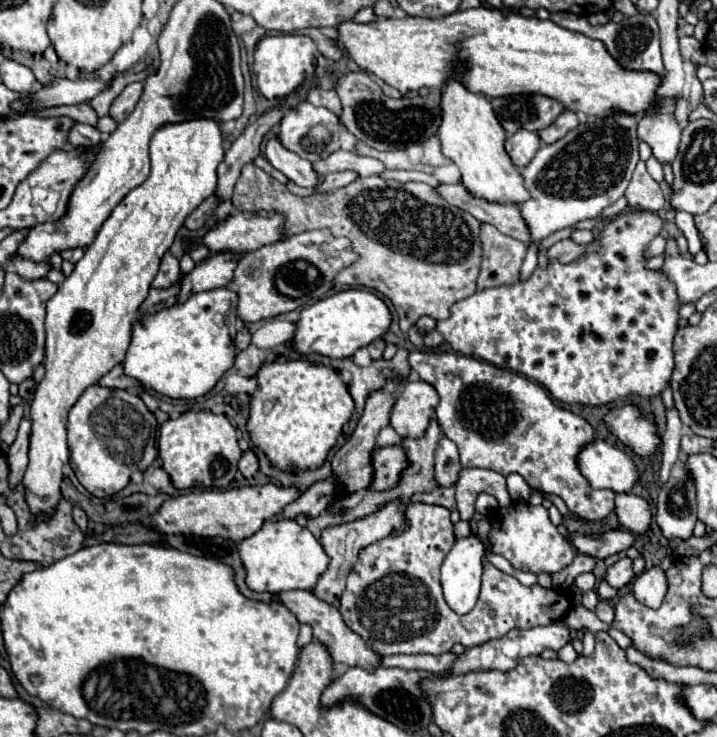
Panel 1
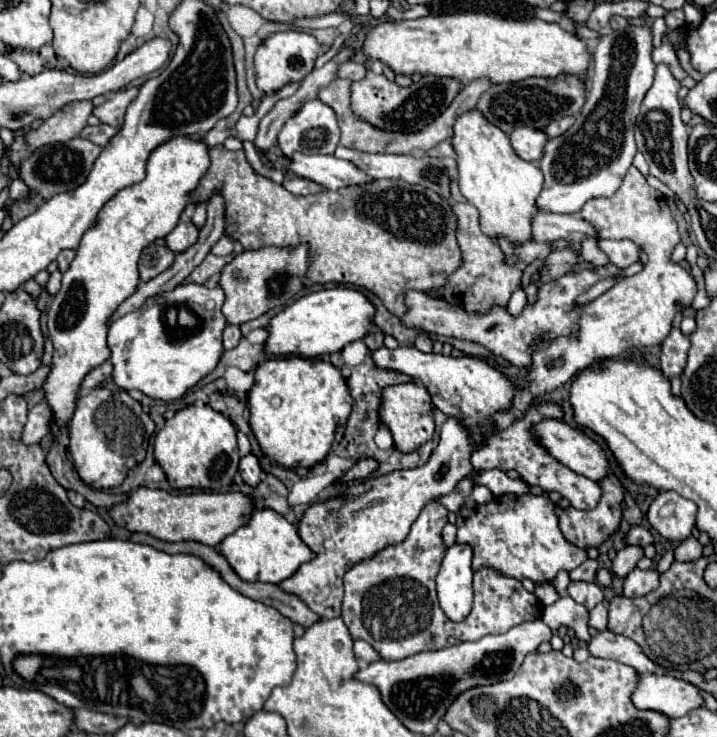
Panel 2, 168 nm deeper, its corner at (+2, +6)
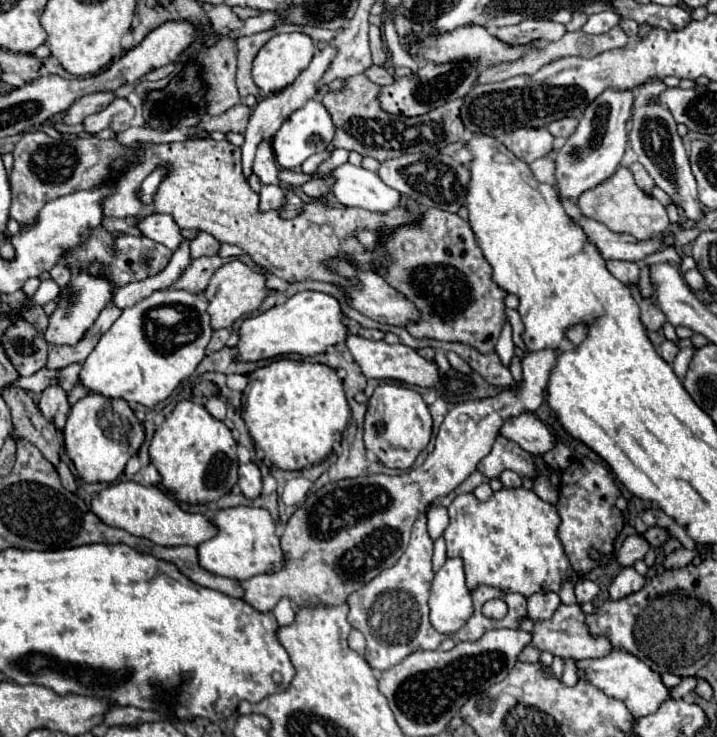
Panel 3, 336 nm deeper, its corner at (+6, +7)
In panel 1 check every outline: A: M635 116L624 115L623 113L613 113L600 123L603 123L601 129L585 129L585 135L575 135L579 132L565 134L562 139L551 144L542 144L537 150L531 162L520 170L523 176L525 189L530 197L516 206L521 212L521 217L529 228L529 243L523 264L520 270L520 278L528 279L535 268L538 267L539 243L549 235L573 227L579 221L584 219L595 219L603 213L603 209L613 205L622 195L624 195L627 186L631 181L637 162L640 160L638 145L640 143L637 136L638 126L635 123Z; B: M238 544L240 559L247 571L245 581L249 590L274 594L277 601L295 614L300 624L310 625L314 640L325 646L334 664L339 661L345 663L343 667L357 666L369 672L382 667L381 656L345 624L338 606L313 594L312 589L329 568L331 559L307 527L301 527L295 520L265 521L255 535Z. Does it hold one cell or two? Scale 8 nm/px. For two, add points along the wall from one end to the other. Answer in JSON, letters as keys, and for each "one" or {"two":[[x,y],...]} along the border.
{"A":"one","B":{"two":[[311,591],[291,589],[275,595]]}}

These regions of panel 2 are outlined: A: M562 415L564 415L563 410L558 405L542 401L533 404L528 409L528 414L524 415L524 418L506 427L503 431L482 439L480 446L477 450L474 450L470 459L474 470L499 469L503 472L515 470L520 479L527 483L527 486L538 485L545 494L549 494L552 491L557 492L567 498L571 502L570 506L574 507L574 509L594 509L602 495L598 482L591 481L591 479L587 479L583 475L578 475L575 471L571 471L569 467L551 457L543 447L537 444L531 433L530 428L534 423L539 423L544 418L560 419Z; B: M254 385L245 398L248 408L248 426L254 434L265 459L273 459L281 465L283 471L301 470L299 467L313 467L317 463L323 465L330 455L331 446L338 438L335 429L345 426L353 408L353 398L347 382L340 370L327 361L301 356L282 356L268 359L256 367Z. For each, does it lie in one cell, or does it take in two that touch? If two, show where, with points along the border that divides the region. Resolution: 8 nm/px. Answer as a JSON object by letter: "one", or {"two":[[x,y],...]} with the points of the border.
{"A":"one","B":"one"}

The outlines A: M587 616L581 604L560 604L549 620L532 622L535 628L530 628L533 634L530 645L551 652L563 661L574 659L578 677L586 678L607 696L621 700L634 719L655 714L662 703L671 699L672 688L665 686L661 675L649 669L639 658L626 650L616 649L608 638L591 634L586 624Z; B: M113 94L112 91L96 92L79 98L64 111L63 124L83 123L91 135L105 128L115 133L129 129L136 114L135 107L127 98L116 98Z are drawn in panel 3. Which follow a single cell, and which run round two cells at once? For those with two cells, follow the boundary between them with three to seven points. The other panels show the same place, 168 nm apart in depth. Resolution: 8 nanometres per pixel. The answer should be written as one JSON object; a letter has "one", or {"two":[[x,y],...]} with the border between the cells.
{"A":{"two":[[615,649],[602,657],[577,658],[575,660]]},"B":{"two":[[115,98],[102,109],[87,115],[82,122]]}}

